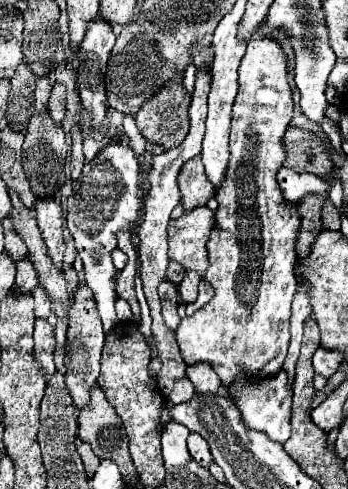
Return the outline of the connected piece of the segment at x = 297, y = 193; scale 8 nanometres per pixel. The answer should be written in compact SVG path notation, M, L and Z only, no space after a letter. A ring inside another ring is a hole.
M281 167L277 171L277 181L279 181L279 189L285 197L285 203L291 203L291 205L295 205L307 193L327 195L327 183L323 183L319 177L313 177L307 173L295 173L293 169Z

